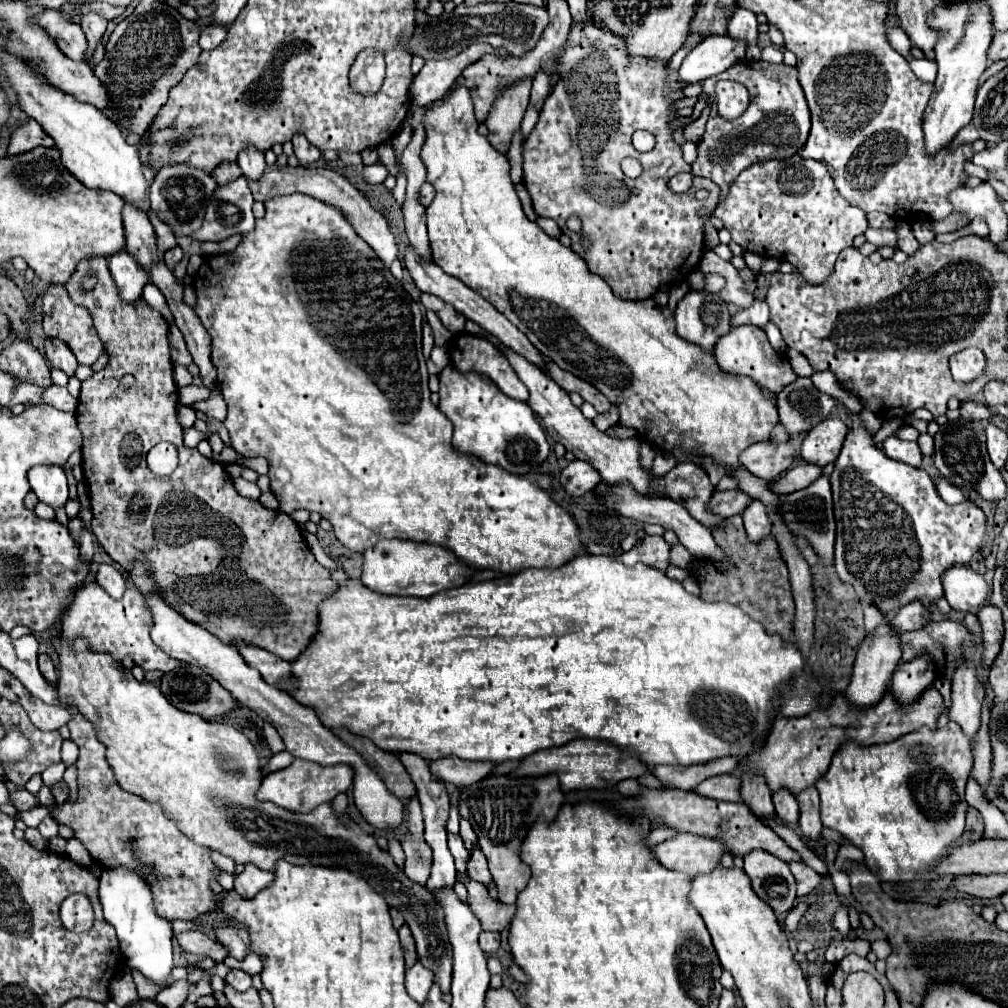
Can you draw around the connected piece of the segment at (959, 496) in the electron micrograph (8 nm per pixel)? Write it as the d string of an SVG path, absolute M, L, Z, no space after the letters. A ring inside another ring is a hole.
M934 478L936 490L940 492L940 498L948 504L960 504L960 500L964 500L964 494L960 492L960 488L956 488L954 484L946 482L944 478Z

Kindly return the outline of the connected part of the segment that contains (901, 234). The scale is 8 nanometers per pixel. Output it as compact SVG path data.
M898 220L898 228L896 228L896 234L898 234L898 250L906 252L908 256L912 256L916 250L918 250L918 242L910 230L910 224L904 222L904 220Z

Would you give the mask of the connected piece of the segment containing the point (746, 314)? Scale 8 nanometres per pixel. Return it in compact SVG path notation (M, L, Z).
M756 298L752 306L738 310L738 312L730 318L730 324L732 324L732 326L752 324L752 326L760 326L760 328L764 328L764 326L768 324L768 320L770 320L768 314L770 314L770 310L768 310L766 300L764 300L764 298Z

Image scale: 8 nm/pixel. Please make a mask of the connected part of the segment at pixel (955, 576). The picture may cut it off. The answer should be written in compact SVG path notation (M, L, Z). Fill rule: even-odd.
M968 564L948 568L942 574L942 586L944 598L954 610L972 614L976 614L986 604L990 592L986 580L978 572L974 572Z

